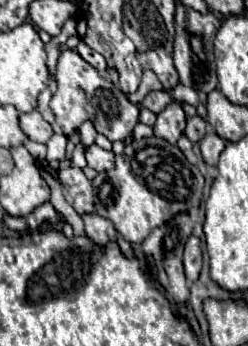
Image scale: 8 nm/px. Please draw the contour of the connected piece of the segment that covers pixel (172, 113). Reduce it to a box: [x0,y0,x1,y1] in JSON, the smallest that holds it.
[154,102,186,144]

